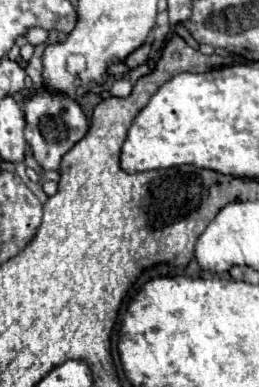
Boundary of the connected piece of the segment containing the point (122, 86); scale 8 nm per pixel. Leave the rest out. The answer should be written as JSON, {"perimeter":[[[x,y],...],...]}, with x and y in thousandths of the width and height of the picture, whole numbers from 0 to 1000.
{"perimeter":[[[471,202],[471,207],[448,207],[432,217],[432,233],[425,233],[432,248],[456,248],[456,253],[486,253],[502,243],[502,207],[494,202]]]}

